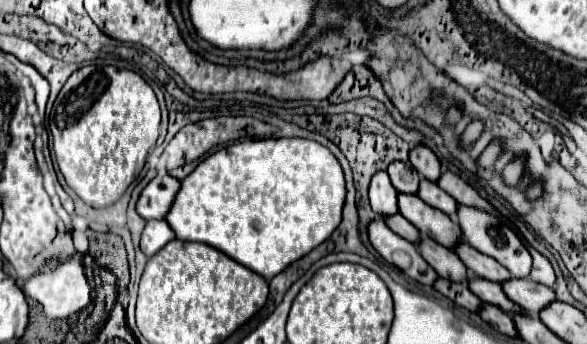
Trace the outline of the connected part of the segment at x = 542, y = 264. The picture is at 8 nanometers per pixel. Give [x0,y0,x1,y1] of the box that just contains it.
[530,250,556,288]

